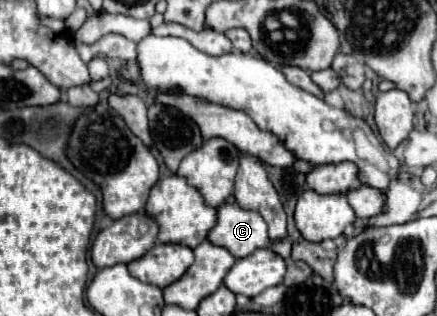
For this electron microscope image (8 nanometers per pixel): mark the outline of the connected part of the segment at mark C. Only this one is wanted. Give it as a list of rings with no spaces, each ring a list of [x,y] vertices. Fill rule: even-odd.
[[[225,203],[217,209],[217,223],[207,233],[207,241],[217,247],[227,247],[237,259],[269,245],[263,217],[257,211],[239,207],[237,203]]]

